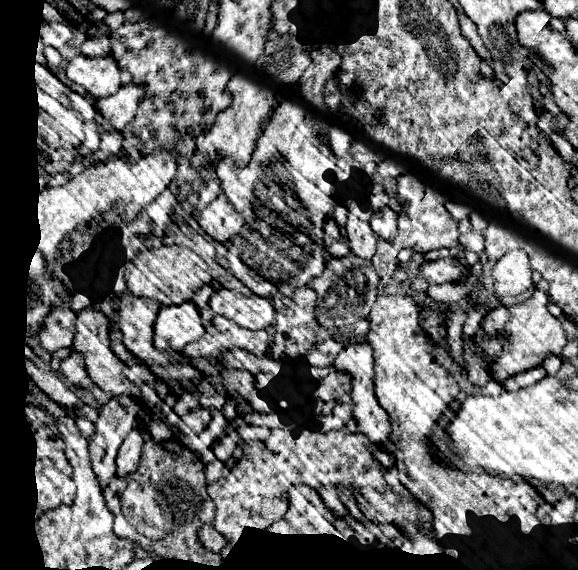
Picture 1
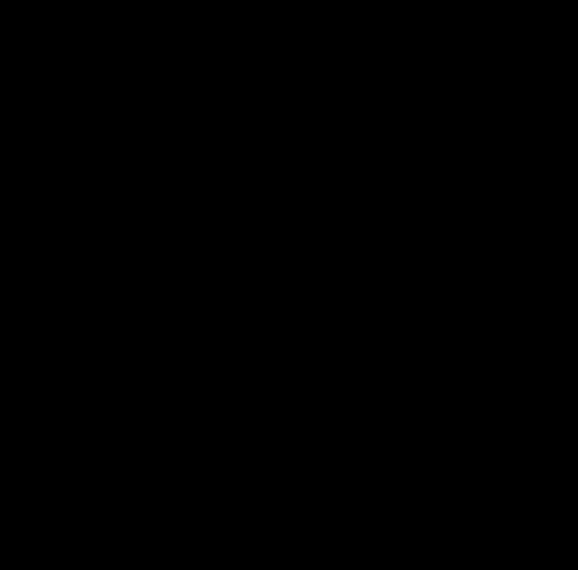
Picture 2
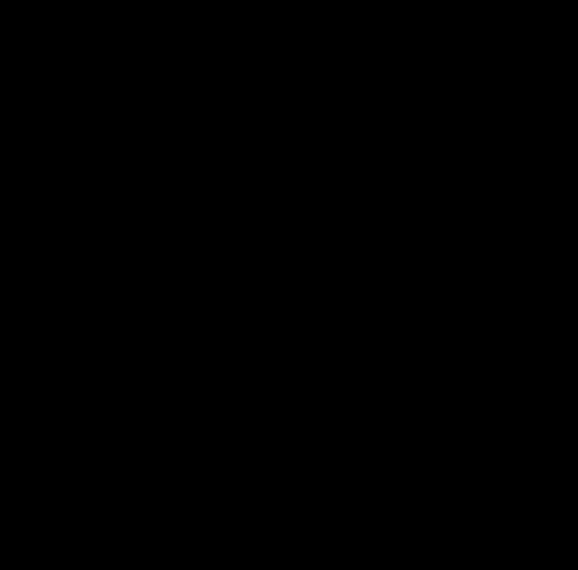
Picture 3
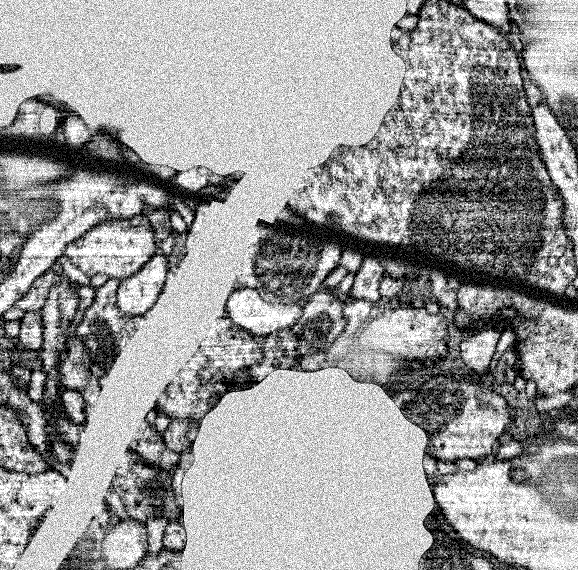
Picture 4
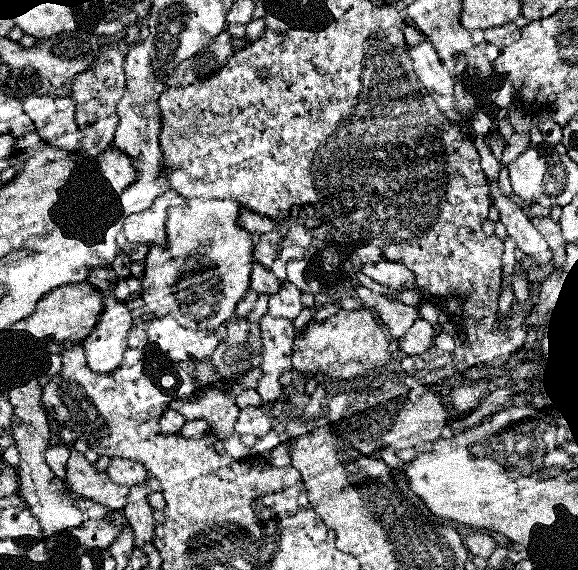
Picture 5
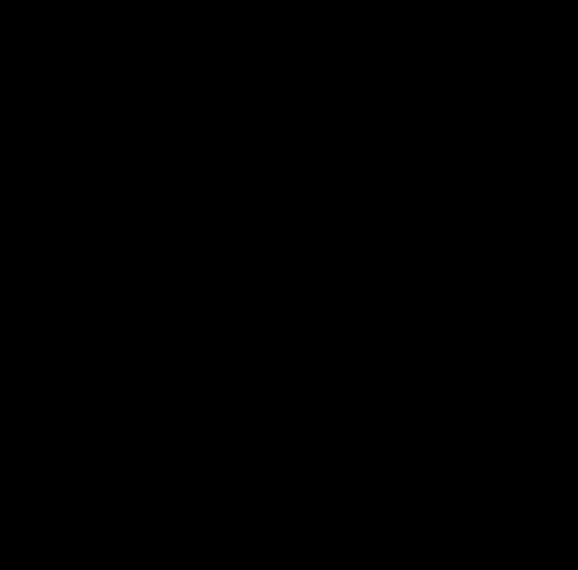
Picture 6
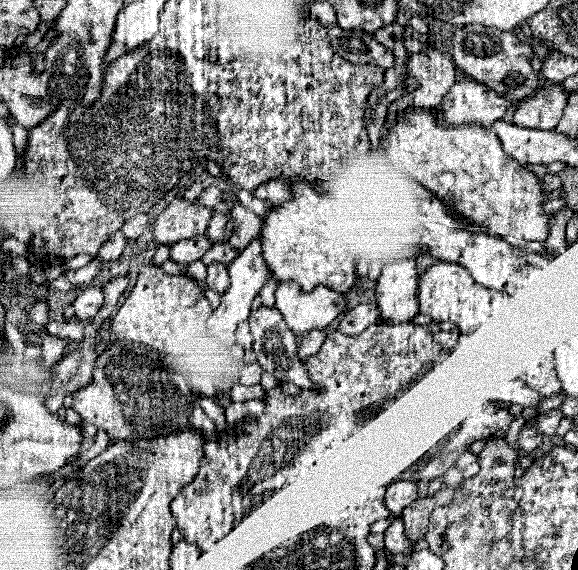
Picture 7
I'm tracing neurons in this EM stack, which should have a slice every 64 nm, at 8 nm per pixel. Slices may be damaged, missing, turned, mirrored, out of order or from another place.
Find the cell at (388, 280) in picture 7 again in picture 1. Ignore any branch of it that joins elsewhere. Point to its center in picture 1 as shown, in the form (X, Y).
(177, 326)

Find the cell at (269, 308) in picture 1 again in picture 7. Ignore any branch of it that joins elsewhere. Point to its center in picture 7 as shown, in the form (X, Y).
(304, 311)

